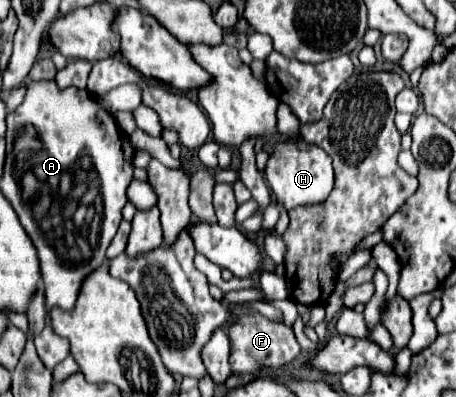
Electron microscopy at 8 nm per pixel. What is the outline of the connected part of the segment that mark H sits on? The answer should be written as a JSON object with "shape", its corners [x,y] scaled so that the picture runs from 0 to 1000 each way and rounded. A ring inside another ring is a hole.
{"shape":[[[658,348],[610,358],[583,418],[583,453],[605,494],[605,509],[614,509],[627,529],[640,529],[654,519],[702,514],[715,504],[715,494],[732,474],[728,398],[702,368],[671,363]]]}

